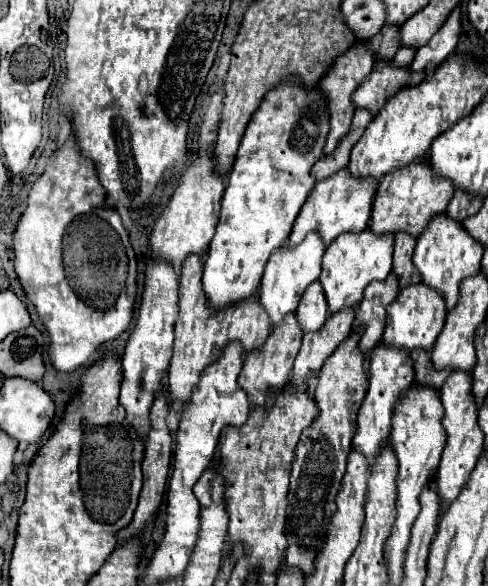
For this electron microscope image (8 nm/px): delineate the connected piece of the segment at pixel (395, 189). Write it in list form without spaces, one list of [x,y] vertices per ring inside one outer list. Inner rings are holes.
[[[427,160],[409,164],[407,168],[401,168],[397,172],[389,172],[377,188],[375,200],[373,200],[373,212],[371,212],[371,226],[369,230],[373,234],[411,234],[411,236],[421,236],[421,232],[429,226],[429,222],[437,216],[443,214],[449,200],[453,198],[453,186],[449,180],[435,176],[431,172],[431,166]]]

